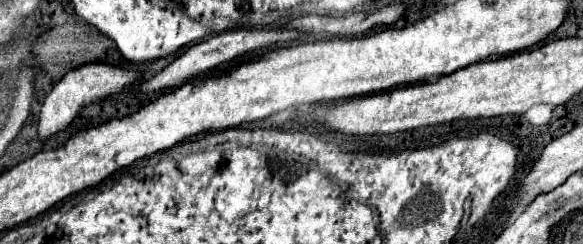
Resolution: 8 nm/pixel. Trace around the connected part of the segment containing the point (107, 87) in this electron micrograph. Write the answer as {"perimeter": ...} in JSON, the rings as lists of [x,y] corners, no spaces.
{"perimeter":[[[88,63],[82,65],[78,69],[72,69],[64,75],[62,81],[58,81],[52,89],[52,93],[44,99],[42,111],[40,111],[40,123],[38,123],[38,135],[40,137],[50,137],[62,129],[66,129],[72,119],[76,117],[76,113],[98,99],[106,99],[112,93],[120,93],[124,91],[140,73],[138,71],[128,71],[128,69],[118,69],[112,65],[104,65],[104,63]]]}

